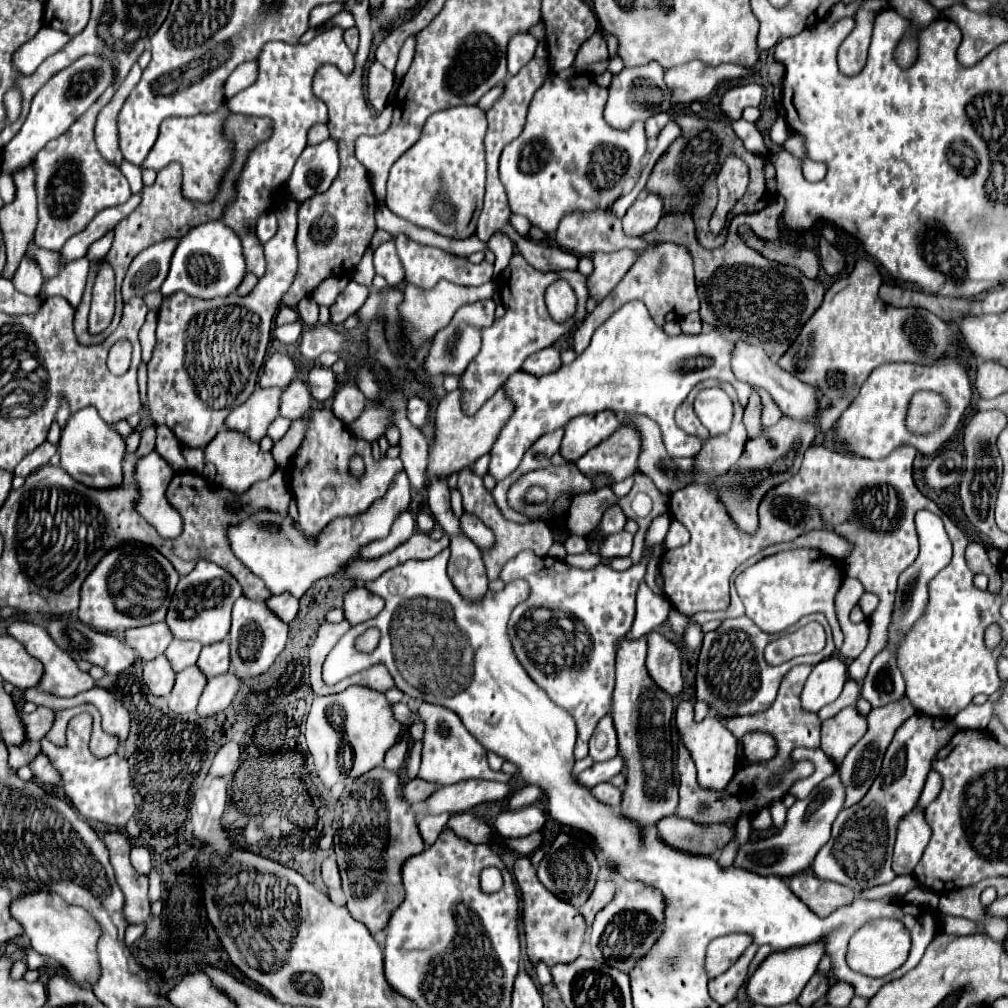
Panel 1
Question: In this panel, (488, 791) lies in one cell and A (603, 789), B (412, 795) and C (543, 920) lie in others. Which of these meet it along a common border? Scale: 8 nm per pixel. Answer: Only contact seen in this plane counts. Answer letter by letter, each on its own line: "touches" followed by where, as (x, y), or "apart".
A: apart
B: touches (429, 794)
C: apart

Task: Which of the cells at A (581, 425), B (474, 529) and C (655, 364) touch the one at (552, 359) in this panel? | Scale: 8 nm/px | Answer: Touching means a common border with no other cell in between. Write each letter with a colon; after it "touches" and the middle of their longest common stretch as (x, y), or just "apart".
A: apart
B: apart
C: touches (541, 374)

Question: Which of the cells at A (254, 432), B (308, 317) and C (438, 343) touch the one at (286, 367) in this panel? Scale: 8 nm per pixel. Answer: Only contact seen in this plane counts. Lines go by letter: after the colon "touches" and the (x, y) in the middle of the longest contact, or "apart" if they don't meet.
A: touches (270, 387)
B: apart
C: apart

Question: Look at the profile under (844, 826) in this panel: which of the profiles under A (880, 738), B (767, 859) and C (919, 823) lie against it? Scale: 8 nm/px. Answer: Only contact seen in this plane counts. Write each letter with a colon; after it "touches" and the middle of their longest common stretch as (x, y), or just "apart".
A: touches (881, 763)
B: touches (827, 838)
C: touches (894, 843)

